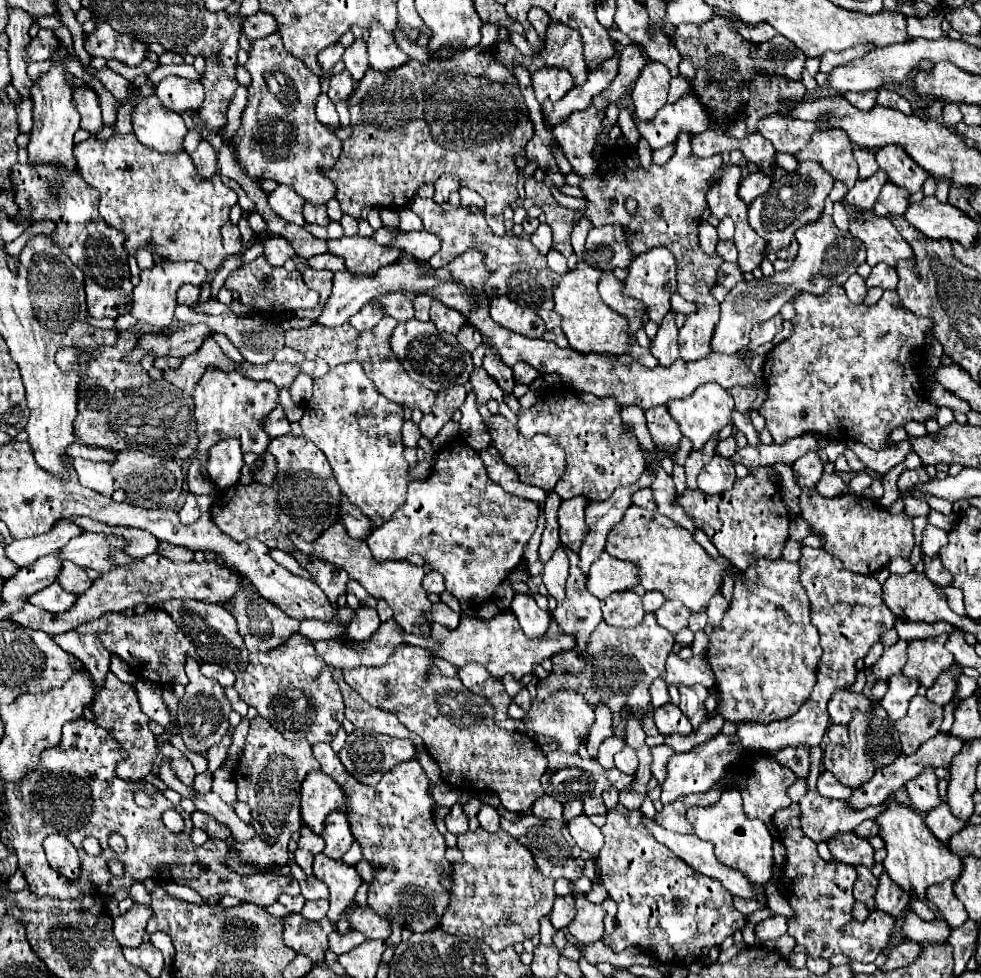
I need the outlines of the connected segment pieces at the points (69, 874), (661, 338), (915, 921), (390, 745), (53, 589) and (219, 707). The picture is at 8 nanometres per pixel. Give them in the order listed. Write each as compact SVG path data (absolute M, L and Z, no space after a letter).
M50 834L44 840L44 850L46 850L46 858L48 864L64 874L66 878L76 878L80 872L80 860L78 860L78 852L76 848L68 842L68 838L64 838L62 834Z
M670 310L662 320L656 338L652 340L652 348L650 350L652 350L652 354L658 358L658 362L662 366L670 366L674 360L680 358L678 356L678 342L676 342L678 328L676 328L674 318L676 318L676 312Z
M906 910L906 914L904 914L904 924L902 924L902 932L904 932L910 940L916 940L918 944L946 942L946 938L950 936L950 926L948 926L944 920L926 922L926 920L922 920L916 912Z
M354 730L348 738L346 738L346 744L344 748L338 752L344 768L360 782L368 784L368 786L374 786L384 772L392 770L396 764L400 762L406 762L414 756L416 748L410 740L398 740L398 738L390 738L390 736L384 736L384 734L376 734L376 732L366 732L366 730Z
M55 582L48 588L32 594L30 596L30 604L56 614L56 612L64 612L68 606L74 606L76 598L78 598L76 594L70 594L64 588L60 588L60 585Z
M188 658L186 662L186 674L190 678L186 686L186 694L182 696L178 704L178 726L180 726L180 736L186 742L186 748L194 754L206 754L212 746L220 744L222 738L228 734L228 712L230 712L230 702L224 696L224 688L216 682L206 678L200 672L200 666L196 660Z

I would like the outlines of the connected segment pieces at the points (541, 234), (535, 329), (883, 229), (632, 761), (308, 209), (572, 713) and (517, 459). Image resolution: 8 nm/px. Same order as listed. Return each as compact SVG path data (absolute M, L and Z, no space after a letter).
M540 224L538 230L530 236L532 244L540 250L540 254L546 254L552 246L552 232L550 232L550 226L548 224Z
M506 296L490 300L490 316L500 326L514 330L526 338L542 338L546 332L544 320L532 308L522 308Z
M872 210L860 214L864 214L866 222L852 224L850 234L866 244L866 262L870 266L876 266L880 260L890 266L898 266L900 260L912 260L912 248L908 246L908 242L904 242L904 238L900 238L890 218L876 216Z
M624 746L624 750L614 756L614 762L616 762L616 768L622 770L624 774L636 774L638 758L636 758L636 752L632 748Z
M304 204L304 218L308 224L318 224L318 226L328 226L330 218L326 214L326 206L316 206L316 204Z
M556 690L546 700L534 700L528 716L524 718L524 726L540 736L552 738L558 742L558 750L578 754L578 748L586 742L588 730L594 724L594 710L576 690Z
M492 416L490 418L490 424L488 424L488 432L492 436L492 442L494 446L498 448L502 460L512 466L516 472L518 472L518 478L522 484L532 484L532 486L538 486L546 492L550 492L556 482L562 478L562 472L564 472L564 450L552 442L552 438L544 436L544 434L538 434L534 438L524 438L516 426L512 426L504 416Z

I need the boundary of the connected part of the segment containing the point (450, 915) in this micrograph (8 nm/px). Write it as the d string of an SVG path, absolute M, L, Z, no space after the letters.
M478 828L476 832L458 834L458 850L464 856L462 866L454 866L452 882L450 882L450 904L444 916L440 918L440 928L446 934L454 936L476 936L484 940L492 950L504 950L506 946L514 946L516 942L524 942L534 938L540 932L540 920L552 912L554 902L554 880L544 878L540 870L536 870L536 862L532 852L508 832L498 830L496 834Z

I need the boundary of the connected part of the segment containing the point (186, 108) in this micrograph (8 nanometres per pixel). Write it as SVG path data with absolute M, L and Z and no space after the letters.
M168 76L156 86L156 96L166 108L184 114L200 108L200 104L204 102L204 88L196 80Z

